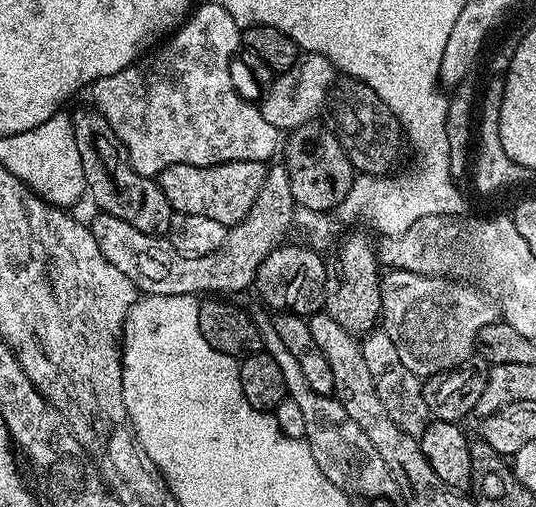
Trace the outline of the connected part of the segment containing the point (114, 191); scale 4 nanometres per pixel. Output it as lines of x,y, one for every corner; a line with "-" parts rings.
98,118
96,122
97,140
94,143
81,141
78,145
88,194
93,194
94,201
101,206
98,208
104,214
119,217
119,221
127,221
127,225
135,225
139,233
168,236
175,212
167,197
163,197
163,189
156,178
135,173
129,163
127,149
119,141
115,129
111,129
105,119

